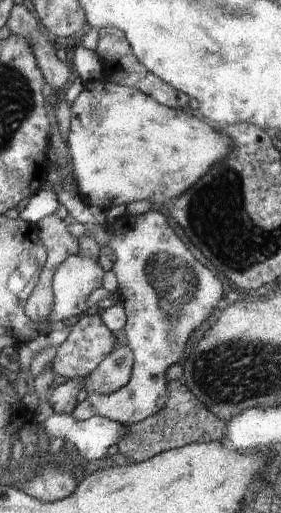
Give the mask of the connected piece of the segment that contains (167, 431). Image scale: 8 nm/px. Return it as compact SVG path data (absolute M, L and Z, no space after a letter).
M171 380L167 383L168 399L166 407L158 411L156 415L125 427L124 435L120 437L117 445L119 453L122 453L128 461L140 463L152 459L155 455L174 448L184 447L188 444L202 442L216 442L230 445L230 441L224 437L226 422L220 421L212 415L205 405L202 405L186 387L182 380Z

